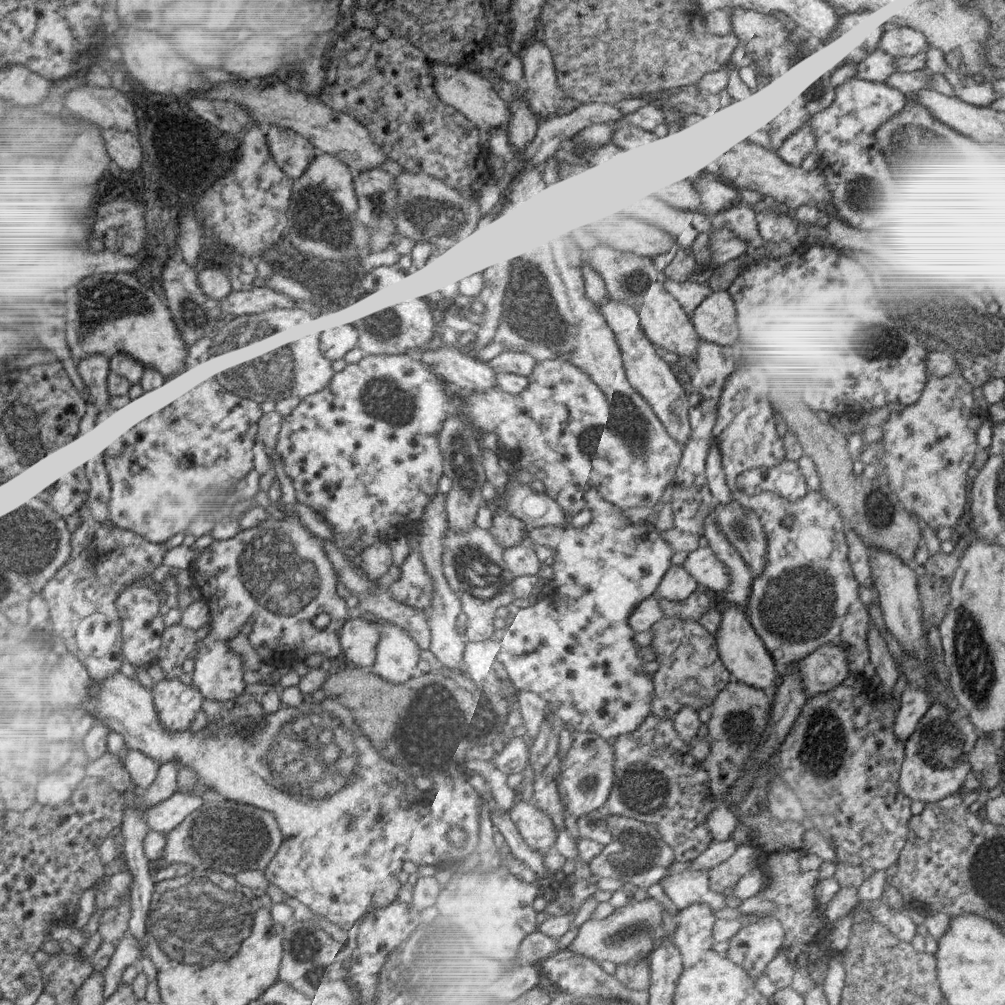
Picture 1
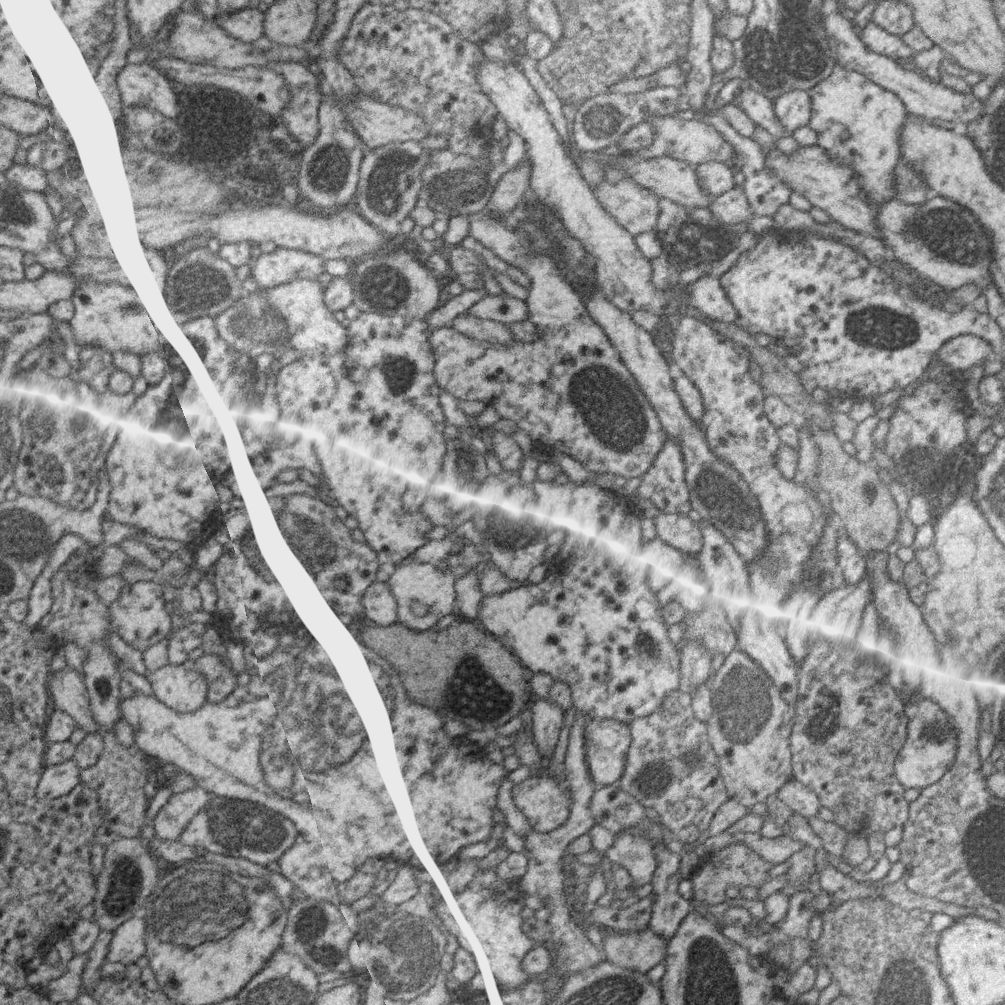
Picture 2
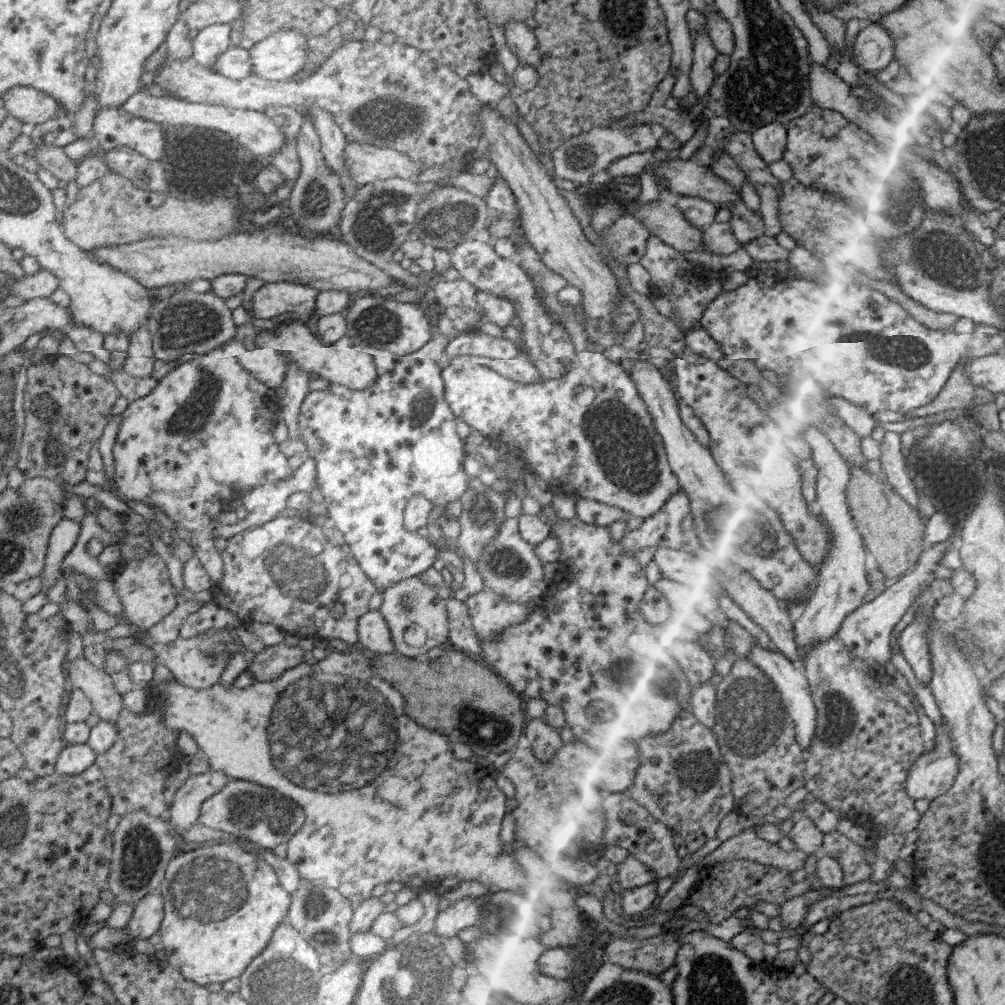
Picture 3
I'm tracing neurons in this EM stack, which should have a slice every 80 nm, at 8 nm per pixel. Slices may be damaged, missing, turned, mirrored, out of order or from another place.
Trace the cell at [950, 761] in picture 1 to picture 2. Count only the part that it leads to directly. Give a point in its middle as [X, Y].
[930, 750]

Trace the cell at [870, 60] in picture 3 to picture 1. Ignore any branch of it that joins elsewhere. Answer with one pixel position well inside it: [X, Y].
[897, 42]

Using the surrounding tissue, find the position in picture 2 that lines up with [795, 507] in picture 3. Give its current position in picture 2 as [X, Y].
[777, 488]

